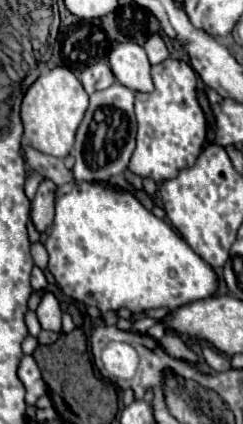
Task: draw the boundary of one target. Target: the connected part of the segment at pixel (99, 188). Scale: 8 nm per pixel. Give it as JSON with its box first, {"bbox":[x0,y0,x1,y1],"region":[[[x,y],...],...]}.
{"bbox":[45,181,217,313],"region":[[[77,181],[73,189],[57,199],[55,221],[45,241],[49,251],[49,271],[63,289],[65,295],[101,311],[119,311],[121,307],[131,313],[143,313],[147,309],[169,307],[179,309],[185,303],[209,297],[217,289],[217,275],[193,249],[149,209],[145,209],[129,191],[115,189],[103,183]]]}

